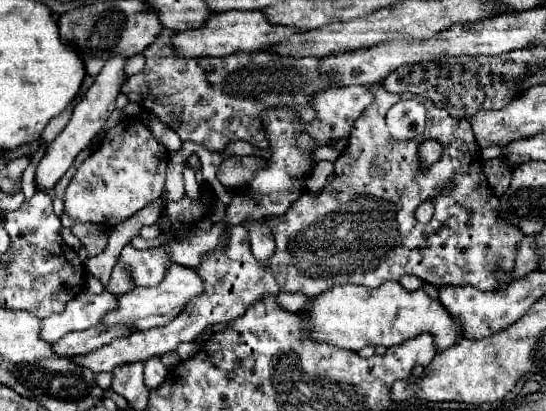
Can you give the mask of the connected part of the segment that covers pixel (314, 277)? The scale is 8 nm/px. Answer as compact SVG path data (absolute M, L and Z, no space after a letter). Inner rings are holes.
M373 86L375 100L365 110L365 114L355 122L353 132L349 136L347 148L335 160L335 176L325 184L321 194L303 194L297 202L291 204L283 218L271 220L271 230L275 232L275 256L271 256L271 264L259 264L251 254L249 234L239 226L227 228L227 240L223 240L223 248L219 252L211 252L195 272L203 276L203 296L197 296L179 312L171 324L151 328L147 332L133 332L123 338L115 338L113 342L75 356L75 364L89 368L91 372L111 372L115 366L145 362L151 356L163 356L173 352L179 342L193 342L207 326L233 322L257 300L267 294L293 292L317 296L335 284L359 284L367 288L375 288L387 280L399 280L403 274L413 274L427 284L433 286L475 286L479 290L495 290L497 276L495 268L503 268L503 272L511 272L515 266L515 244L523 240L523 232L511 224L503 224L499 220L499 198L491 192L491 186L479 164L479 146L475 144L471 124L467 118L455 120L447 110L435 106L425 96L413 96L427 108L427 126L423 138L413 140L395 140L385 124L387 110L399 100L407 100L407 94L391 94L383 86ZM423 140L437 140L443 146L443 154L429 168L421 166L419 146ZM433 198L435 214L431 222L419 224L413 216L413 210Z

